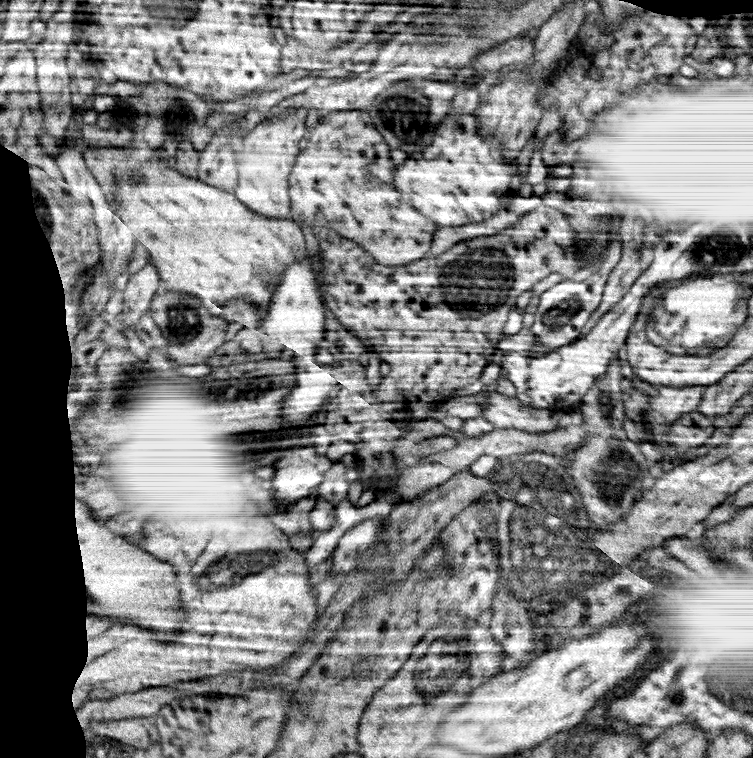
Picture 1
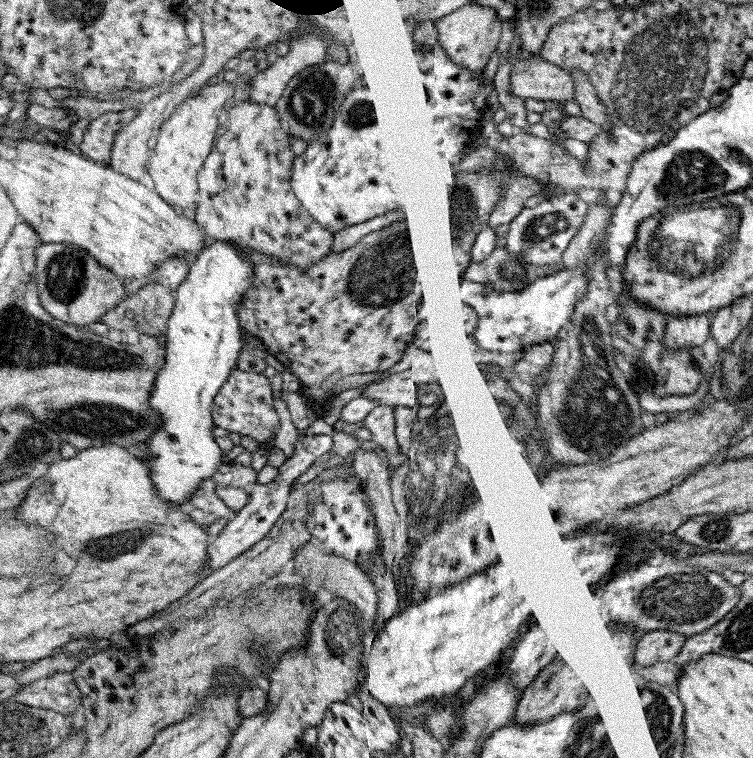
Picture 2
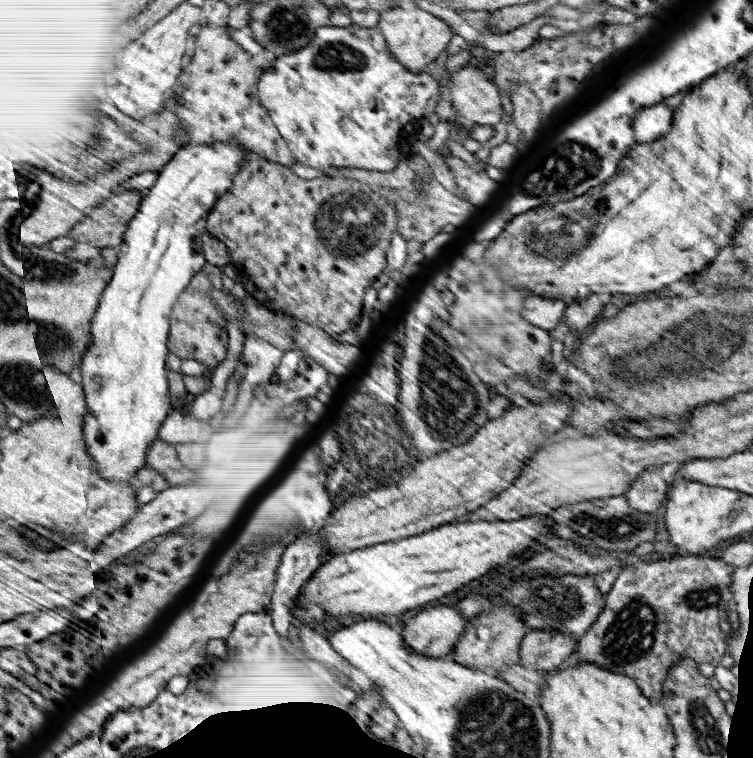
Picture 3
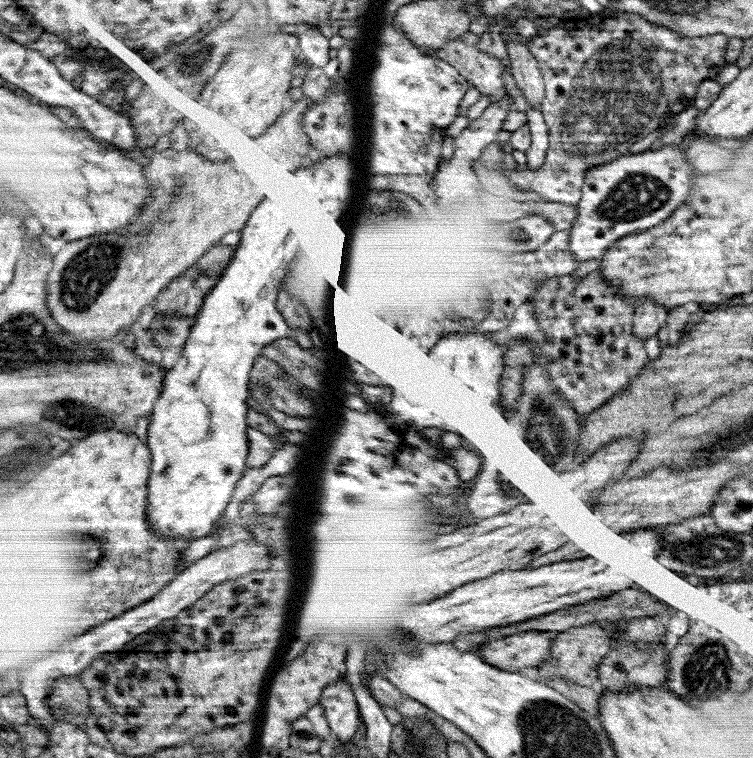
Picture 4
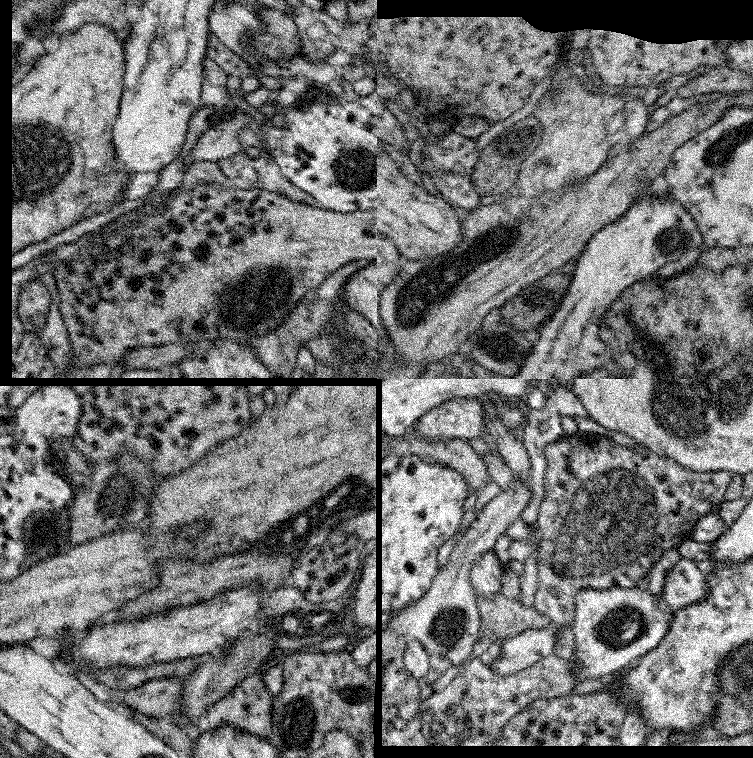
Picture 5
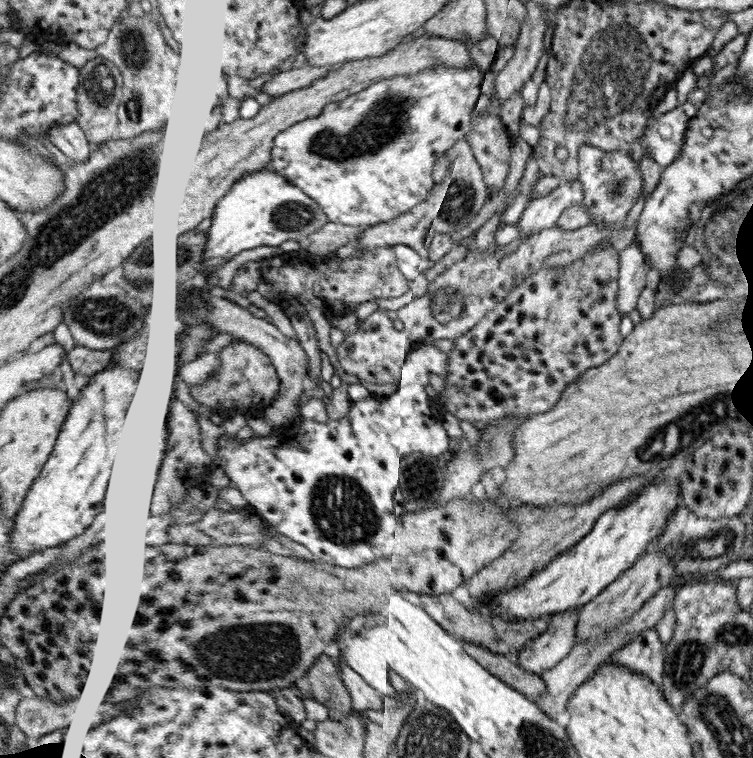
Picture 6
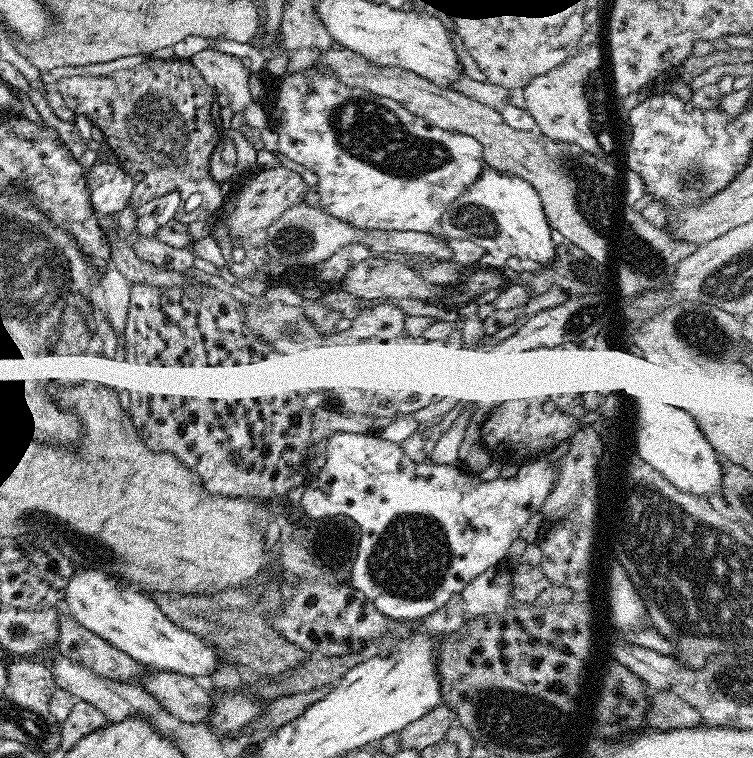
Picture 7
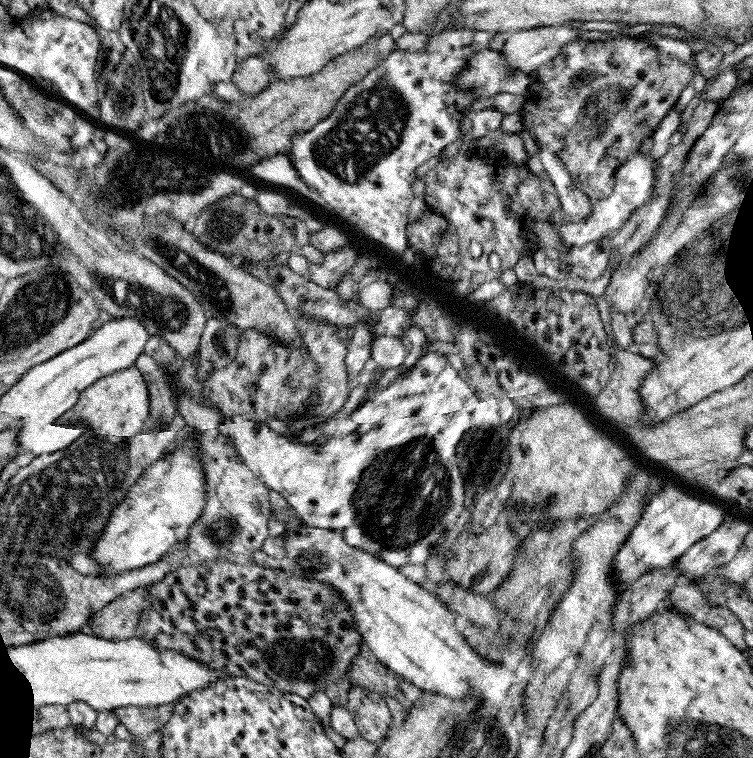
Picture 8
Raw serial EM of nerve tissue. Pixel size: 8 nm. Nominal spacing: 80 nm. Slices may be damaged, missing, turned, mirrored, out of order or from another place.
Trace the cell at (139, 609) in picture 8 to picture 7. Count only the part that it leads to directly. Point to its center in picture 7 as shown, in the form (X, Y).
(667, 712)

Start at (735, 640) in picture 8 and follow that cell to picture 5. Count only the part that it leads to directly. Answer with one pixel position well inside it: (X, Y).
(249, 707)

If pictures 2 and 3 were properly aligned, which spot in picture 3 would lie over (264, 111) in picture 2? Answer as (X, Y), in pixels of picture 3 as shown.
(235, 34)

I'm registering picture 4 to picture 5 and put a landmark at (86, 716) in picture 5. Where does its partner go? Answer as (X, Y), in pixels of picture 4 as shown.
(451, 667)

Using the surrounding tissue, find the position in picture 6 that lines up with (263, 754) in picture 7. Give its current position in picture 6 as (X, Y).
(496, 700)

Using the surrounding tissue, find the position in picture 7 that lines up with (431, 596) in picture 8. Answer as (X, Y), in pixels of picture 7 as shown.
(382, 648)

